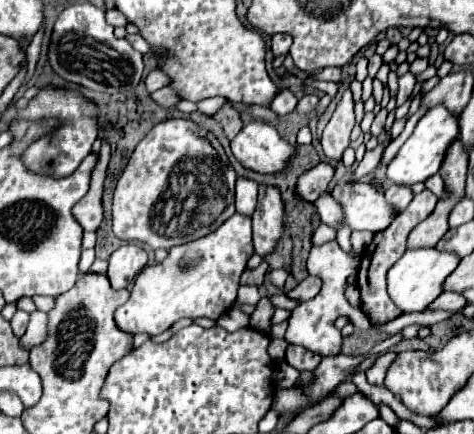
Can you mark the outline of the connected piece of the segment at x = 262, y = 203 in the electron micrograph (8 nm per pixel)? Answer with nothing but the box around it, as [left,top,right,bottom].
[253,186,283,256]

